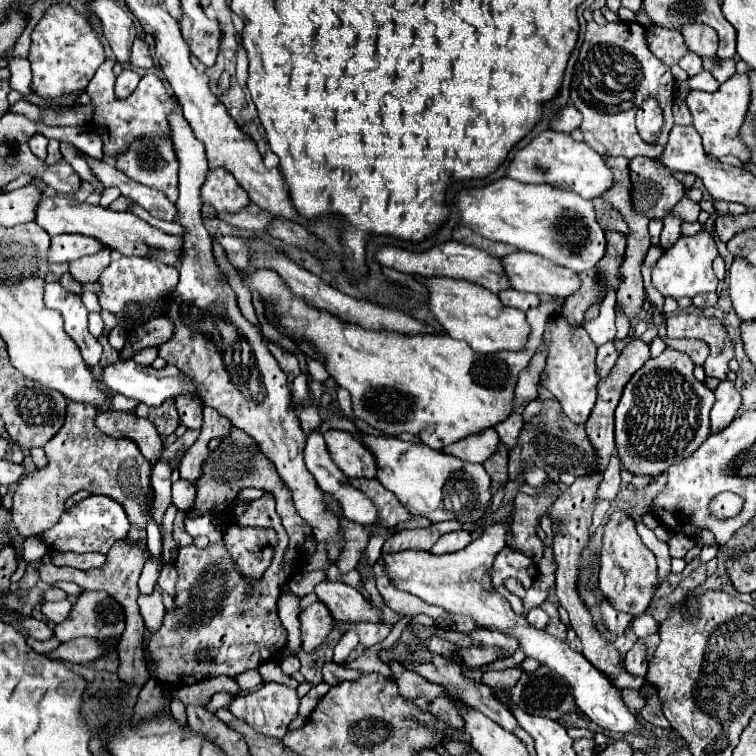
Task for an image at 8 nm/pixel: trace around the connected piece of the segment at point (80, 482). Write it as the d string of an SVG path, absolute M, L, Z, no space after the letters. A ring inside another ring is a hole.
M69 402L65 424L45 444L49 464L45 468L37 468L31 474L25 474L19 480L11 514L13 526L21 538L35 536L47 530L51 522L57 522L65 510L65 500L79 490L89 490L91 494L103 494L117 500L125 508L131 524L145 528L145 522L151 514L149 462L143 458L143 454L139 454L135 442L127 442L125 438L111 438L95 430L95 414L97 410L93 406Z

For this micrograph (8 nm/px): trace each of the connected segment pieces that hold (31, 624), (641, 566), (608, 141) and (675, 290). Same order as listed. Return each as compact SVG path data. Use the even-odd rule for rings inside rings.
M27 616L27 618L23 618L23 620L21 620L21 624L23 624L25 632L27 632L29 636L33 636L35 640L45 642L45 640L53 638L53 630L51 630L45 622L41 622L41 620L35 620L35 618Z
M615 512L605 526L603 538L603 556L601 556L601 572L599 572L599 586L607 598L607 602L621 612L631 616L639 616L651 604L655 590L659 588L657 578L657 562L653 552L643 544L639 538L635 524L625 512Z
M595 22L587 24L585 42L579 52L579 60L575 64L575 74L571 82L571 102L583 114L581 132L585 136L585 144L589 144L601 156L647 156L659 160L669 132L673 128L671 102L675 92L675 78L667 64L663 64L645 44L645 28L637 22L617 22L599 26ZM653 96L659 100L665 126L657 146L645 144L635 130L635 112L643 98Z
M701 230L695 236L681 236L673 248L669 248L659 262L653 268L653 286L663 294L663 296L673 296L675 300L681 296L693 298L695 294L701 292L715 292L719 280L711 268L713 260L717 258L717 248L715 248L715 232Z

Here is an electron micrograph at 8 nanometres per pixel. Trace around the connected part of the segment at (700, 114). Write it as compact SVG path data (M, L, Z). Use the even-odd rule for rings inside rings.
M733 74L727 82L723 82L719 86L717 92L703 92L703 90L691 90L687 96L687 106L693 114L693 126L699 132L699 136L703 138L703 148L709 156L719 158L725 154L733 154L737 156L741 162L749 162L751 160L751 150L747 148L747 144L741 140L739 130L743 126L747 108L751 102L751 84L749 84L749 76L747 74Z

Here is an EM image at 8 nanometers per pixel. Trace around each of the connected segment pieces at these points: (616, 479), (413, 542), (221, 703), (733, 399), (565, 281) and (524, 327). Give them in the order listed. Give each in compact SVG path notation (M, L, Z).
M611 458L611 462L609 462L609 466L607 466L607 470L605 470L605 474L603 474L603 480L601 480L601 484L599 484L599 488L597 488L597 502L599 500L615 500L617 498L617 494L619 494L619 490L621 490L621 476L619 476L619 458Z
M435 522L427 528L411 528L411 530L401 530L393 538L389 538L383 546L383 550L429 550L443 534L461 530L461 522Z
M218 692L211 698L210 702L207 704L207 706L205 706L205 708L209 712L215 714L216 710L225 708L233 697L235 696L232 694L226 692Z
M725 380L717 386L715 398L717 398L717 402L711 410L711 434L725 430L741 406L741 396L735 390L735 384L729 380Z
M515 252L501 258L501 262L515 290L567 298L581 288L577 272L531 252Z
M419 276L415 278L429 288L427 306L451 338L465 340L479 354L493 354L501 350L519 352L525 348L531 334L531 326L525 318L525 312L503 306L497 294L491 294L489 290L483 290L483 286L467 280L455 280L455 278L429 280Z

